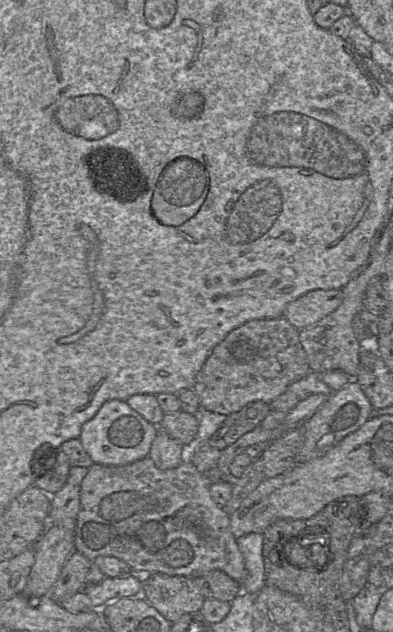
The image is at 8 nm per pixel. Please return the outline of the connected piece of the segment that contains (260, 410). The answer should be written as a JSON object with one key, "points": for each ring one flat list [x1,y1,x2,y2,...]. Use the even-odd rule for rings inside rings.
{"points":[[255,401,228,416,207,440,206,444,222,451,236,442,241,436,258,426,269,412,269,403]]}

